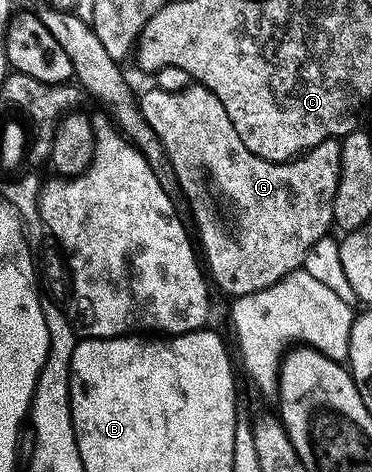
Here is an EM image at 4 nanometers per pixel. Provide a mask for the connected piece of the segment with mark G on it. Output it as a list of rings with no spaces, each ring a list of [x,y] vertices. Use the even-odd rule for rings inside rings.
[[[191,84],[180,92],[149,89],[140,94],[142,116],[160,140],[166,161],[174,169],[181,193],[193,192],[194,178],[200,177],[203,170],[207,180],[218,189],[224,201],[230,202],[238,217],[238,242],[230,242],[230,230],[222,223],[217,210],[202,198],[194,202],[193,229],[200,247],[200,258],[211,283],[228,297],[235,298],[266,289],[288,273],[302,268],[308,248],[312,248],[316,240],[327,237],[334,226],[334,196],[340,172],[341,141],[336,138],[324,140],[292,162],[269,162],[244,148],[240,136],[236,136],[232,120],[228,120],[228,112],[224,112],[224,104],[216,100],[207,86]]]

